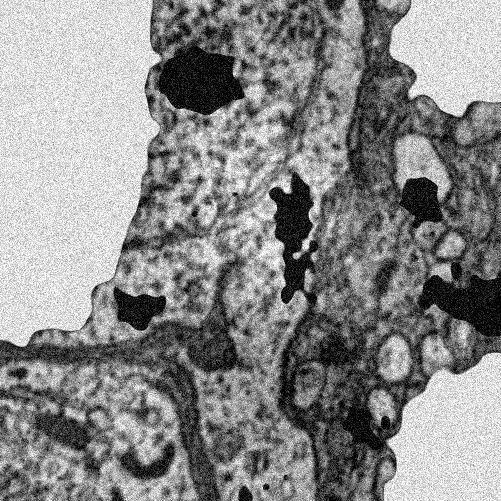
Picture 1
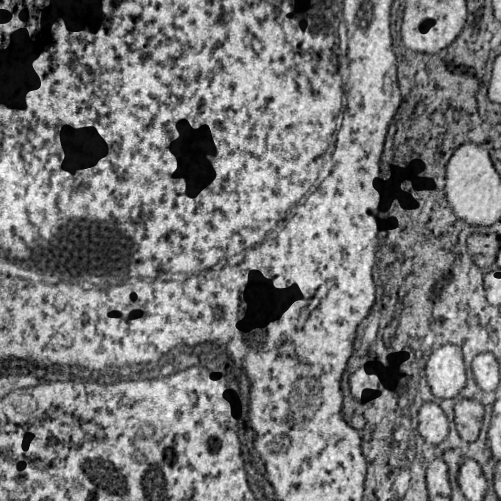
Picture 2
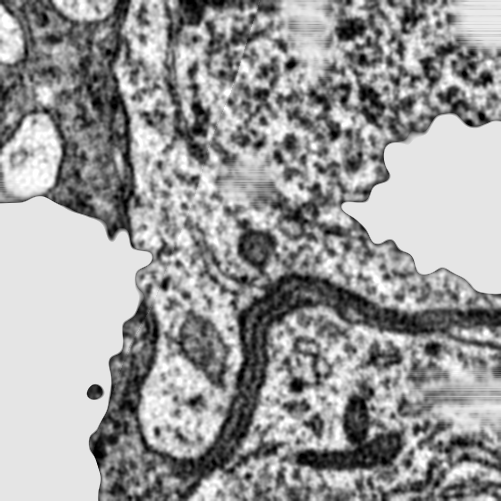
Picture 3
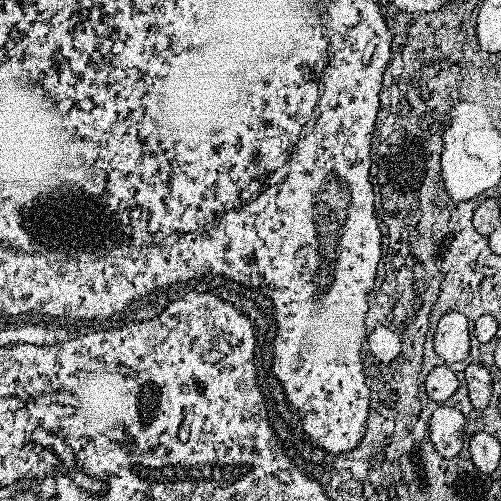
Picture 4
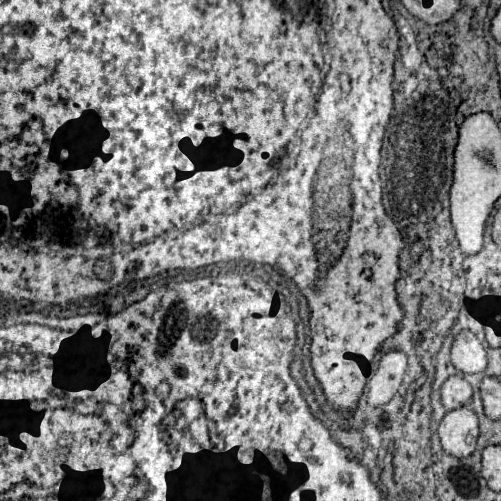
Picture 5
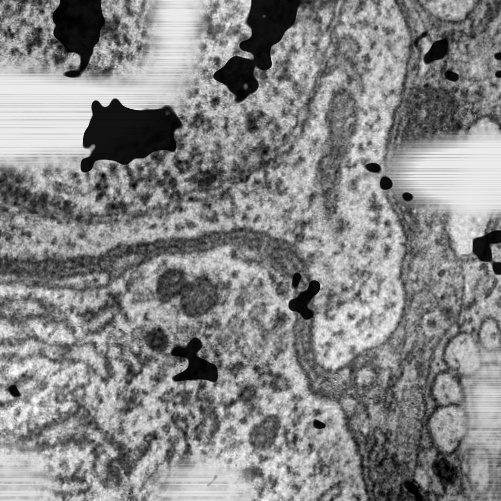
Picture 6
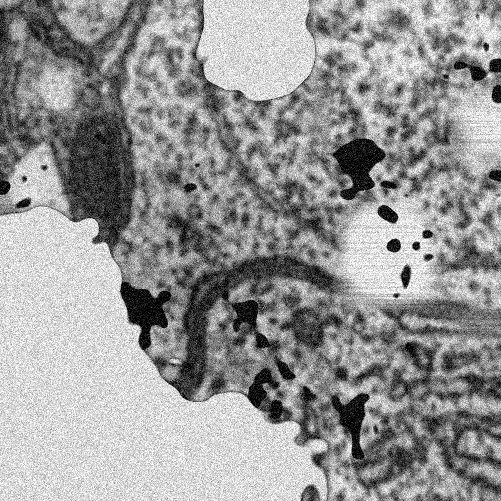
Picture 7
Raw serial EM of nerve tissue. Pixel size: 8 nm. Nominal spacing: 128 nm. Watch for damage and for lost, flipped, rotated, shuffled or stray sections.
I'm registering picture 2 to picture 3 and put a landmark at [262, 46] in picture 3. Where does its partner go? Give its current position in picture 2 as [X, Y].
[261, 95]

